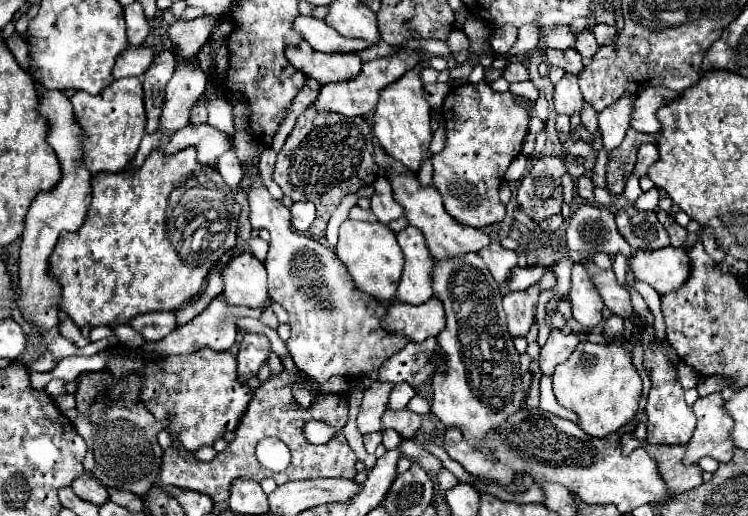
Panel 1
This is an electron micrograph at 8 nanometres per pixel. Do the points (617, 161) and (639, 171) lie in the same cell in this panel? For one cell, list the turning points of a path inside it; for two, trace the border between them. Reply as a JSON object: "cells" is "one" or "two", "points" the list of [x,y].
{"cells":"two","points":[[633,174],[638,149],[643,144],[655,143]]}

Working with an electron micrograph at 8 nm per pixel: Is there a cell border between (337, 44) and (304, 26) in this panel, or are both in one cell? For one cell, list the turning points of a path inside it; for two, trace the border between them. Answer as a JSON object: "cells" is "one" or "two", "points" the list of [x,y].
{"cells":"one","points":[[321,41]]}

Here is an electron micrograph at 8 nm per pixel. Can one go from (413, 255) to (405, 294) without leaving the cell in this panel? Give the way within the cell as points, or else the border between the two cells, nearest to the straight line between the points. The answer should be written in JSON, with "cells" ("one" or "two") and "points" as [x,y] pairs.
{"cells":"one","points":[[406,282]]}

